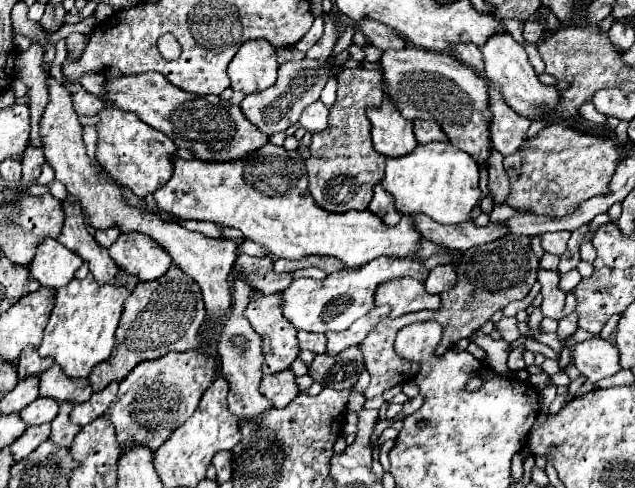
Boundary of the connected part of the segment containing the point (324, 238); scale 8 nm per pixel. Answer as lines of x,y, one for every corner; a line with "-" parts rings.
270,142
238,162
202,162
175,156
172,178
154,192
154,200
158,208
184,220
206,220
238,228
274,258
298,260
318,254
334,256
348,268
360,268
378,256
410,258
424,240
412,216
404,216
396,226
388,226
370,210
334,214
318,208
308,192
302,156
296,150
288,152
284,146

